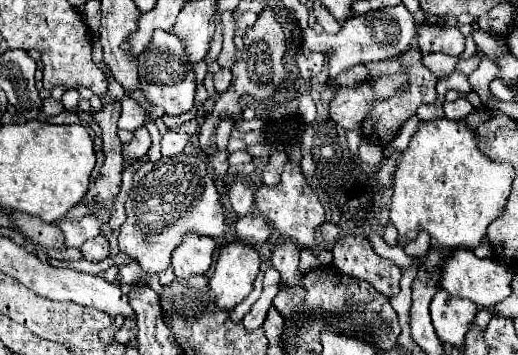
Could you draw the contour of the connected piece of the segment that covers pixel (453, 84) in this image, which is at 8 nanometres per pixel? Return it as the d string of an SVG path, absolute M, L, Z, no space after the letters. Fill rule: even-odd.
M452 72L448 78L438 80L438 86L436 86L438 96L444 96L444 94L450 90L455 90L458 93L468 93L472 91L472 88L470 88L468 78L466 78L464 74L460 74L460 72Z

